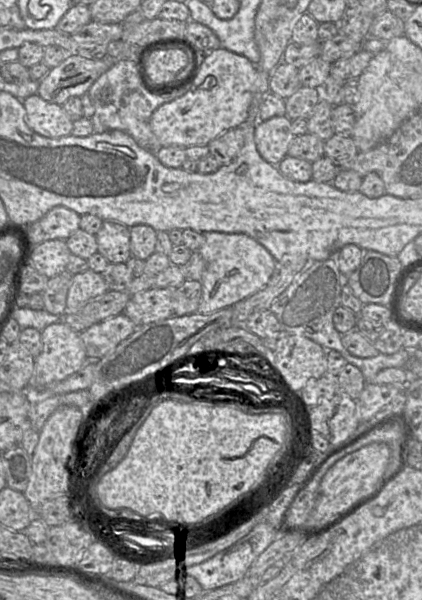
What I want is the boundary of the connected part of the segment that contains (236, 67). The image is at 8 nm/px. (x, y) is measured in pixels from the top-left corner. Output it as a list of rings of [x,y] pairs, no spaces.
[[[223,48],[204,52],[200,70],[187,88],[176,91],[177,97],[159,106],[150,125],[161,147],[207,146],[222,133],[242,126],[256,95],[258,66],[244,56]]]

